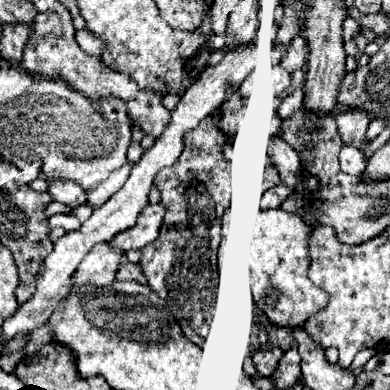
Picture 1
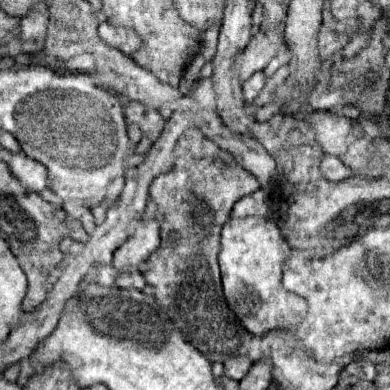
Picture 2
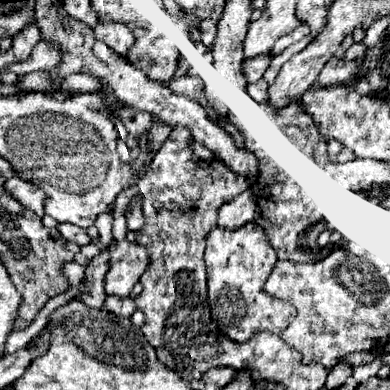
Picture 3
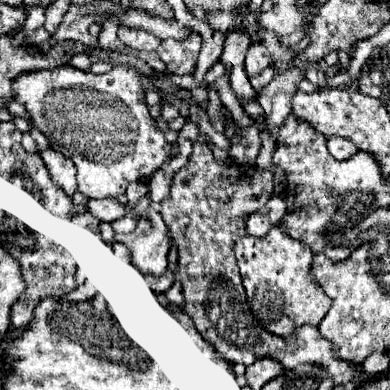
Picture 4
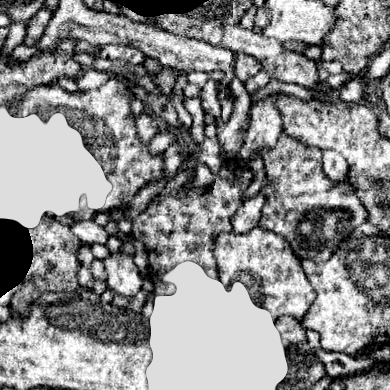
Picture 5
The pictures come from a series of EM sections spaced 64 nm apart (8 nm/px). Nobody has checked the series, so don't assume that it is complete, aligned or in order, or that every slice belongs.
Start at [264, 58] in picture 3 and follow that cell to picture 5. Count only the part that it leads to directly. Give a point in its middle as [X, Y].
[246, 67]

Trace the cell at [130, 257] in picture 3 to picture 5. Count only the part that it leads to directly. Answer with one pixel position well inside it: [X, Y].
[124, 279]

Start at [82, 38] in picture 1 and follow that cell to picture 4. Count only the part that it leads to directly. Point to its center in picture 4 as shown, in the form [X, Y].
[139, 40]

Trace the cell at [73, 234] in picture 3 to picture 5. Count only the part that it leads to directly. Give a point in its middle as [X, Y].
[89, 232]

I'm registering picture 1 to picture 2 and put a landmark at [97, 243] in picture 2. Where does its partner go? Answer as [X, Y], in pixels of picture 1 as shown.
[92, 235]

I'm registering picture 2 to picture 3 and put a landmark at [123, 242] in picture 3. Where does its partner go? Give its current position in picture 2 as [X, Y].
[129, 223]

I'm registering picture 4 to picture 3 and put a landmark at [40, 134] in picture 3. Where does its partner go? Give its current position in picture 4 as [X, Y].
[71, 103]

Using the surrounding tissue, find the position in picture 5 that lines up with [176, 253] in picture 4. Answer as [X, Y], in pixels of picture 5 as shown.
[151, 271]

